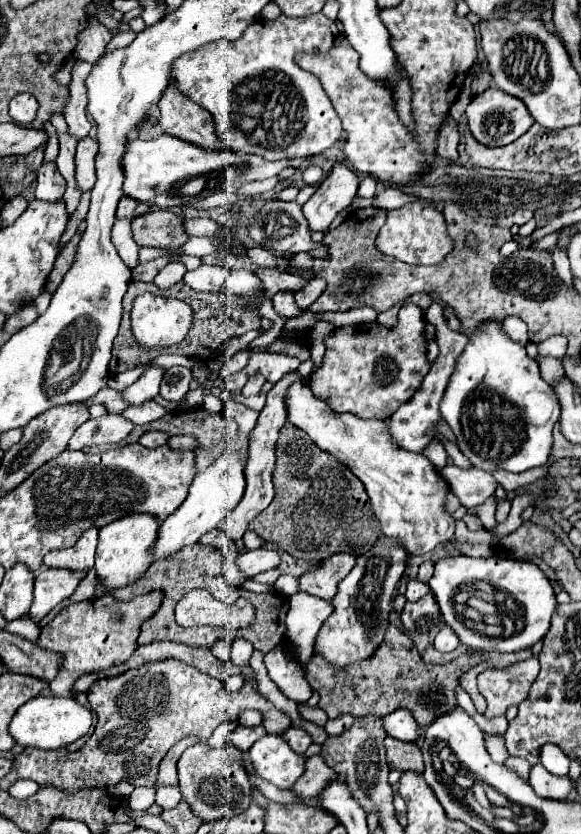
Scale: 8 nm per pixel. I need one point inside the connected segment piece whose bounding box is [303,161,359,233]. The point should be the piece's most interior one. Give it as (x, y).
(337, 191)

